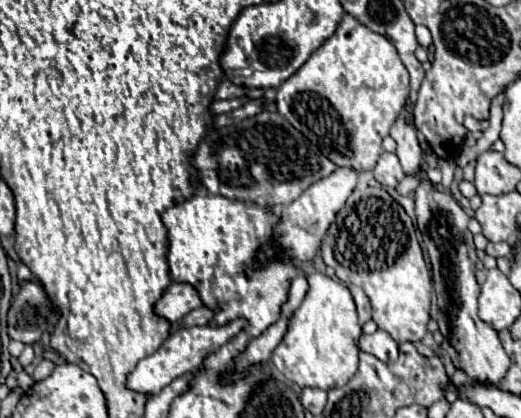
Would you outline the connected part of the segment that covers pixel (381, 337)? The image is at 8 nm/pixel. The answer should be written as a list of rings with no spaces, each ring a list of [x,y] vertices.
[[[375,331],[373,335],[361,335],[359,349],[365,353],[375,355],[379,361],[395,361],[397,359],[397,343],[395,339],[385,331]]]

